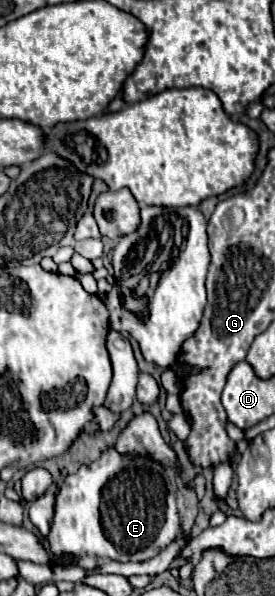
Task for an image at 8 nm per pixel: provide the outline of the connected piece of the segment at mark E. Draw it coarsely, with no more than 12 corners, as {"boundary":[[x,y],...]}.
{"boundary":[[108,447],[56,493],[54,555],[152,559],[182,529],[160,461]]}

